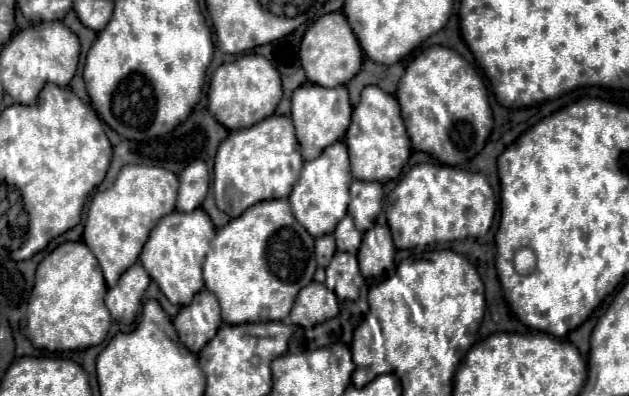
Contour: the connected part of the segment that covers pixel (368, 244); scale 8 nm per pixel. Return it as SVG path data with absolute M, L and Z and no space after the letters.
M374 224L364 234L364 240L358 252L358 264L360 264L360 272L366 278L382 278L393 273L396 249L392 242L388 226Z

